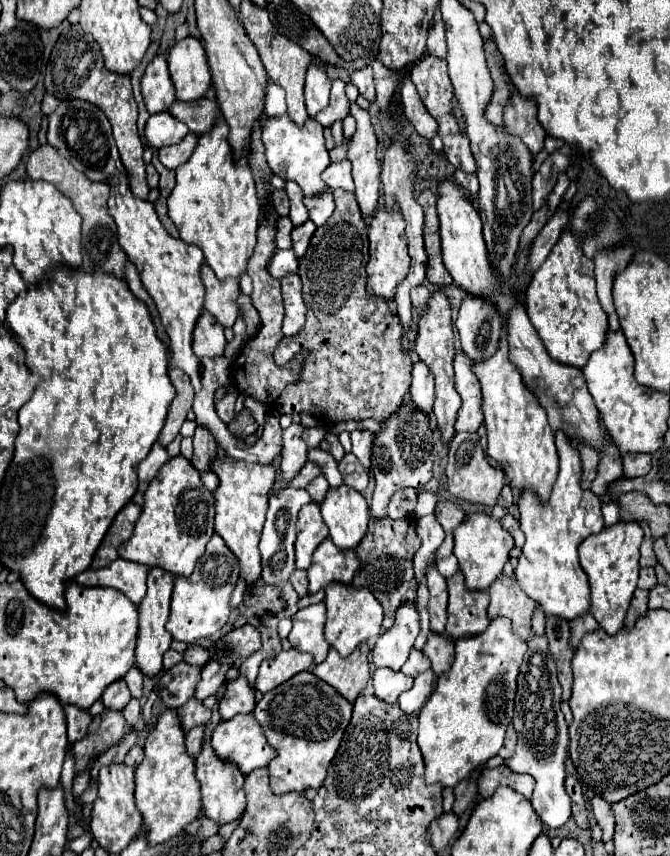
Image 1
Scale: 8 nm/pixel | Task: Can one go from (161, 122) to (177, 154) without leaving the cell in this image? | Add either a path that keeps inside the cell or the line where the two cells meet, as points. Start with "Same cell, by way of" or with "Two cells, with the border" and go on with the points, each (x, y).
Two cells, with the border (159, 150), (162, 147), (169, 147), (179, 143), (191, 132)

